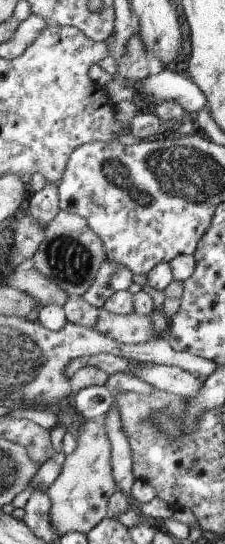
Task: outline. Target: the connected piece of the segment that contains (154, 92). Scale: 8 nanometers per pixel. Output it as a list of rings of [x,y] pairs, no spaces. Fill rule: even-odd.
[[[164,69],[155,76],[148,76],[142,82],[130,81],[137,90],[136,100],[145,107],[147,103],[160,104],[174,100],[189,116],[193,116],[207,107],[206,96],[191,78],[184,78],[172,70]]]

